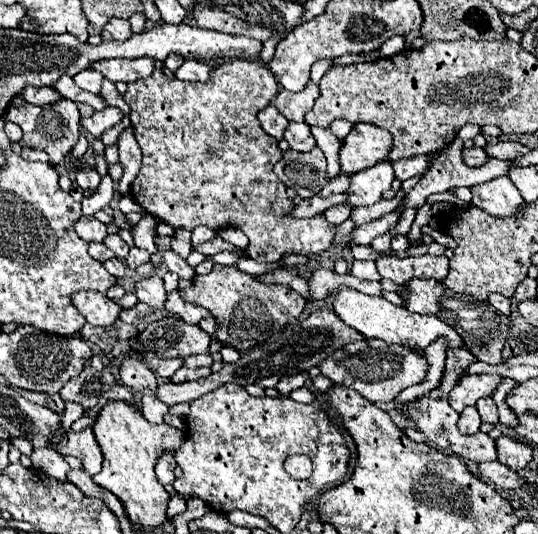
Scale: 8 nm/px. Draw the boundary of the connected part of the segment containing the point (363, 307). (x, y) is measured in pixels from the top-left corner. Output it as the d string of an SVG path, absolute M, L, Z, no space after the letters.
M341 290L333 302L333 310L339 314L339 318L359 330L365 338L381 338L387 344L403 344L411 350L425 350L429 344L433 344L437 338L445 338L447 348L467 348L465 340L443 320L431 314L411 314L403 306L391 304L381 296L367 296L357 290Z

